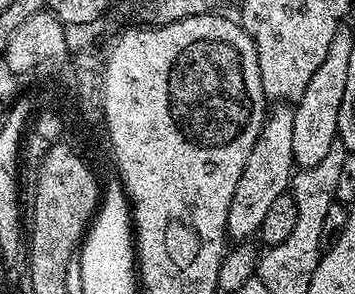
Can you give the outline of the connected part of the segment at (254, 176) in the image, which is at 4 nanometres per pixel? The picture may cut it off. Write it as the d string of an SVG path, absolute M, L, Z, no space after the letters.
M279 102L266 113L263 129L253 142L253 150L249 150L249 159L245 161L245 170L241 170L241 178L237 182L237 190L233 190L233 202L229 202L229 218L227 219L227 235L232 241L247 242L260 231L265 214L272 203L289 192L291 177L297 171L293 158L293 114L294 107L287 102Z

